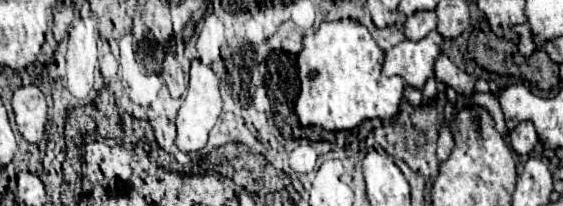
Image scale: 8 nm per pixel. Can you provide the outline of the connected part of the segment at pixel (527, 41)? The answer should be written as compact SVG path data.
M517 24L513 30L519 34L517 50L519 50L525 58L529 58L529 54L533 54L533 50L537 48L535 42L533 42L533 34L531 34L531 30L529 30L529 24Z

